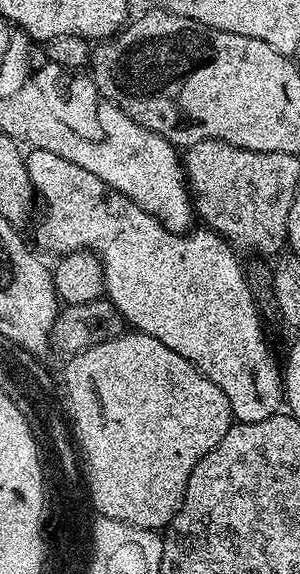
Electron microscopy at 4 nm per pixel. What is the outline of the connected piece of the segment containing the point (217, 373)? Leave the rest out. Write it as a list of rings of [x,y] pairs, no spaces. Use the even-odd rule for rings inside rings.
[[[30,150],[25,155],[25,168],[29,174],[29,180],[33,186],[34,196],[39,200],[45,208],[41,211],[41,220],[37,223],[37,243],[36,246],[42,252],[57,251],[58,256],[69,255],[72,251],[91,251],[98,255],[101,259],[101,268],[105,274],[105,290],[109,302],[115,305],[115,309],[121,314],[122,319],[134,332],[150,335],[159,341],[163,341],[163,345],[167,345],[167,349],[175,349],[175,353],[179,353],[179,357],[183,357],[187,361],[191,361],[197,366],[197,370],[201,374],[208,377],[215,385],[219,385],[219,389],[223,389],[223,397],[227,397],[227,405],[233,410],[233,418],[238,423],[250,423],[251,421],[263,421],[267,417],[278,414],[283,407],[283,367],[273,356],[273,351],[269,348],[269,343],[265,340],[265,327],[261,310],[257,307],[255,297],[249,288],[246,268],[241,267],[238,252],[230,247],[228,241],[221,235],[216,235],[214,231],[208,229],[190,230],[188,233],[180,231],[168,231],[156,217],[151,213],[140,208],[135,201],[127,198],[123,193],[108,187],[99,177],[81,169],[77,165],[71,164],[66,158],[59,157],[58,154],[50,151]]]

